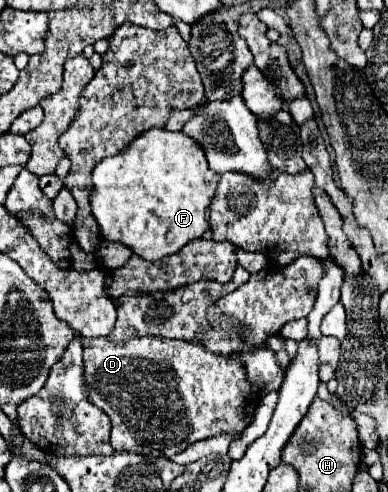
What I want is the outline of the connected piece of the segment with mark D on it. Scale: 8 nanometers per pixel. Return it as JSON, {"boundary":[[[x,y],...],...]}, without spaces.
{"boundary":[[[84,337],[82,343],[88,399],[110,417],[110,443],[116,451],[170,459],[174,453],[184,451],[204,437],[216,437],[218,433],[242,433],[254,419],[257,405],[248,403],[252,397],[250,383],[244,367],[234,357],[214,355],[196,341],[164,337],[134,337],[126,343],[110,343],[106,337]]]}

